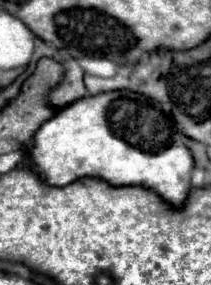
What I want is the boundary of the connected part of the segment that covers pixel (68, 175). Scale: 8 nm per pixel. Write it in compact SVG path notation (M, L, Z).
M130 90L84 96L66 108L56 110L56 114L34 134L32 144L28 146L28 156L32 156L30 166L50 186L66 186L84 176L92 176L114 186L150 188L168 204L182 204L182 200L186 200L186 192L190 190L190 170L194 166L192 154L186 146L186 136L176 128L172 118L166 116L150 98Z

